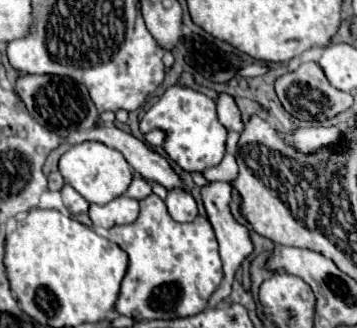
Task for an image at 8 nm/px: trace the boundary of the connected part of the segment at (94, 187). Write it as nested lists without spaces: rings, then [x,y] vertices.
[[[95,141],[73,145],[59,159],[59,171],[65,183],[69,183],[77,193],[81,193],[89,203],[97,203],[97,205],[105,205],[111,199],[123,195],[133,179],[133,171],[125,161],[125,157],[117,149],[105,147],[103,143],[95,143]]]

